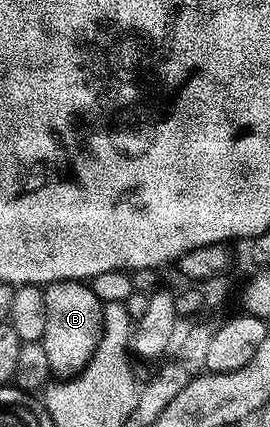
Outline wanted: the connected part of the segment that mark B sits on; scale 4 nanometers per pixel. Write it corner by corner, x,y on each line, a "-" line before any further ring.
81,280
51,282
44,287
47,300
47,325
43,328
41,347
51,360
53,374
72,376
87,365
101,339
103,303
95,296
92,285

